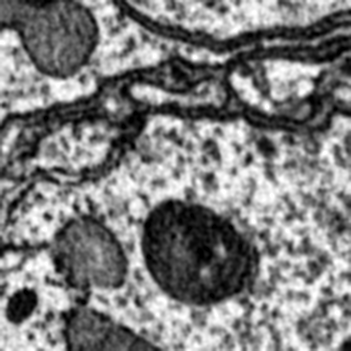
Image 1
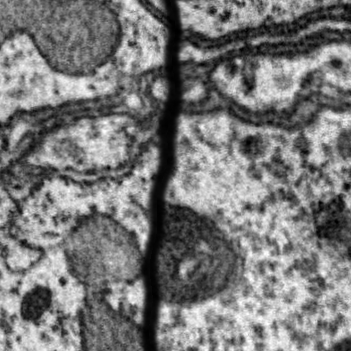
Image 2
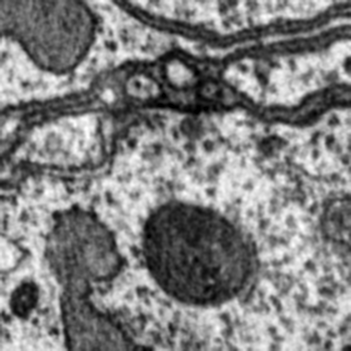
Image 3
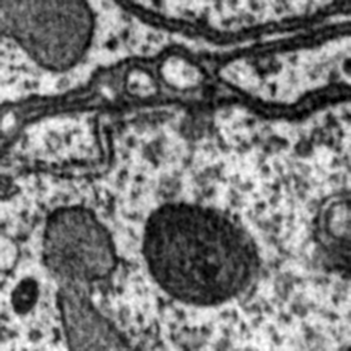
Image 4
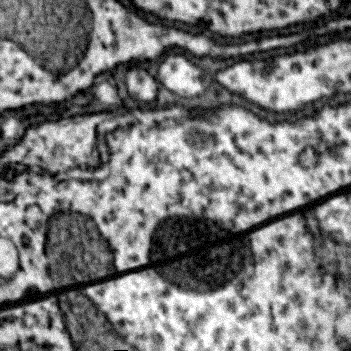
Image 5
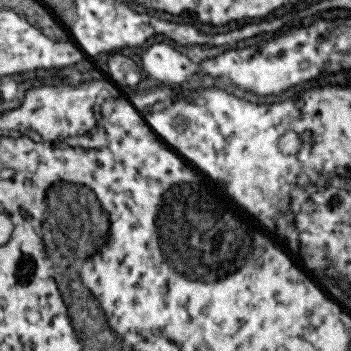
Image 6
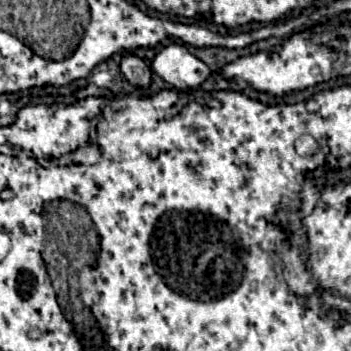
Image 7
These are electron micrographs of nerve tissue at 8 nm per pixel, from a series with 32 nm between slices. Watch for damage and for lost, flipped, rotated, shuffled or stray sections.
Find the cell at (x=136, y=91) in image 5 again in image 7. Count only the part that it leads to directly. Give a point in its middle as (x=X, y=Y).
(x=137, y=71)

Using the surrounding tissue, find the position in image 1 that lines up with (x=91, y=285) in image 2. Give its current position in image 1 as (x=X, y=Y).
(x=74, y=284)

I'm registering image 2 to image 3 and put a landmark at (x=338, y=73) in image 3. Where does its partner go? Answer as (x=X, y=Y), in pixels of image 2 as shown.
(x=323, y=72)

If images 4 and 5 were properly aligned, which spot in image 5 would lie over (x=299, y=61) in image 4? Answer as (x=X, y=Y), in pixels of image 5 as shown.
(x=302, y=70)

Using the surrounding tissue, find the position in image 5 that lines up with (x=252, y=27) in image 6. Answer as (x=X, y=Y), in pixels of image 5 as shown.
(x=267, y=39)

